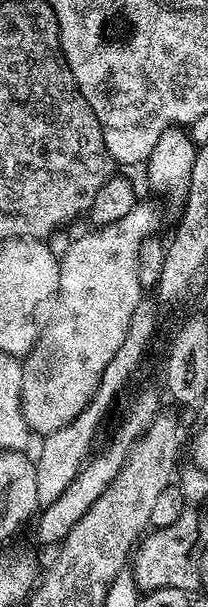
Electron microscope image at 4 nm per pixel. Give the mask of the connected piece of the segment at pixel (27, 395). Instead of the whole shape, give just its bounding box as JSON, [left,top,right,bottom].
[22,200,162,436]

